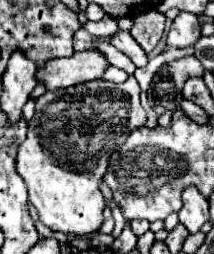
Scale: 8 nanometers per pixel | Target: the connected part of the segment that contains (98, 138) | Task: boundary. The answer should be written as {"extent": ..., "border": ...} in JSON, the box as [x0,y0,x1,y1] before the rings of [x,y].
{"extent":[17,76,147,236],"border":[[[129,76],[123,84],[113,84],[105,80],[91,80],[79,86],[71,86],[71,90],[55,90],[45,92],[37,100],[37,110],[33,120],[29,122],[29,132],[25,142],[19,146],[17,154],[17,172],[25,180],[29,188],[29,202],[37,208],[39,220],[53,232],[89,236],[99,232],[103,226],[103,208],[105,198],[99,192],[101,178],[107,170],[109,156],[123,146],[127,134],[135,128],[145,126],[147,114],[139,104],[141,88],[135,76]]]}

